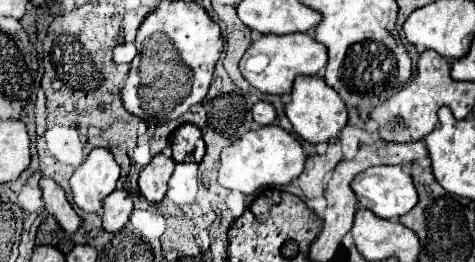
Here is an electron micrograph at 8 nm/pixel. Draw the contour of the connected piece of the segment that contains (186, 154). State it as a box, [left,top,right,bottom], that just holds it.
[170,124,206,162]

